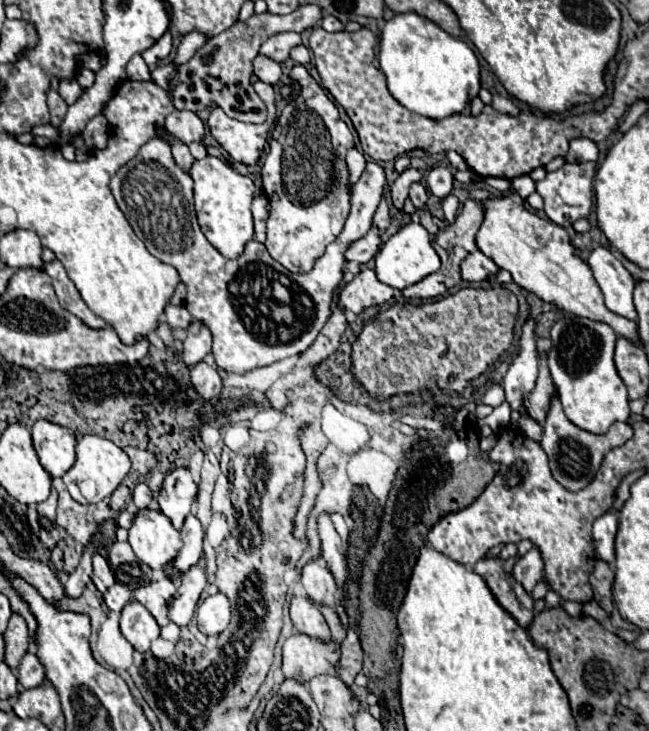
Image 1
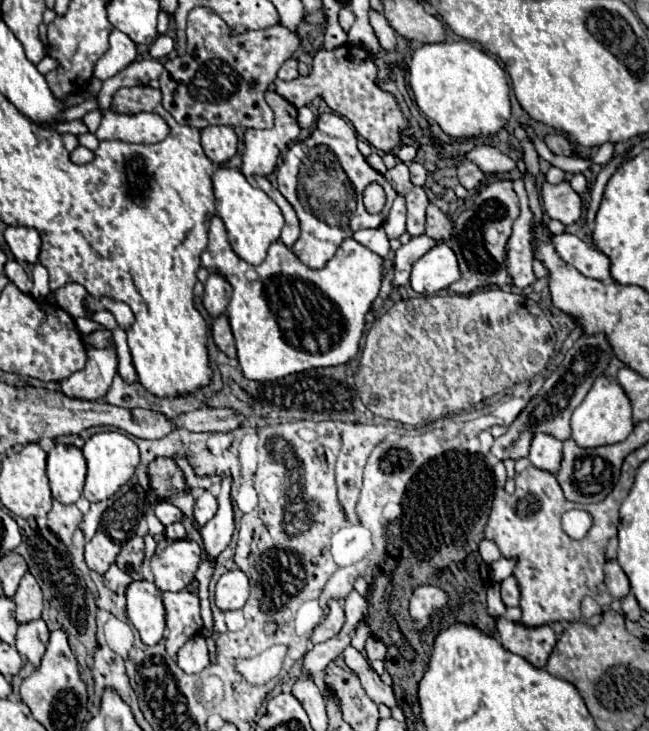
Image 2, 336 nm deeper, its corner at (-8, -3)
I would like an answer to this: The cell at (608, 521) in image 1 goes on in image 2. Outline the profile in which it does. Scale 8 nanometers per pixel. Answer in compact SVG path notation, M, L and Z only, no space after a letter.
M617 562L605 564L605 584L615 600L621 600L623 596L627 596L631 592L629 578L625 576L625 572L621 570L621 566Z

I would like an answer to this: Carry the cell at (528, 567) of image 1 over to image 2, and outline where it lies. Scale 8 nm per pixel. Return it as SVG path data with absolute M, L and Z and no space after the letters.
M513 576L501 582L501 600L505 606L519 606L519 586Z

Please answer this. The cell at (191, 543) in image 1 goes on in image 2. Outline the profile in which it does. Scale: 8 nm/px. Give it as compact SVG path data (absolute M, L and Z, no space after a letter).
M205 490L199 498L197 498L197 504L195 504L195 518L201 526L205 526L217 512L217 498Z

